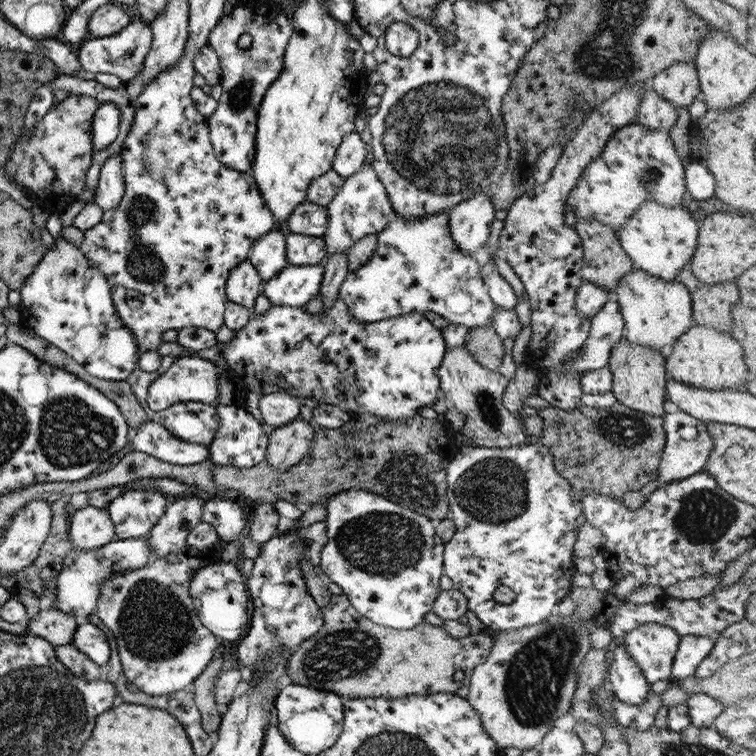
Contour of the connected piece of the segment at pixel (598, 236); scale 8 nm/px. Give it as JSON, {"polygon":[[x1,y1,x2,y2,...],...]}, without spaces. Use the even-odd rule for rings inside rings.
{"polygon":[[578,218,576,220,575,228,581,238,581,244,584,250,582,267,580,267,582,281,598,284,598,286,606,288,608,292,614,293,618,280,634,268,630,256,624,252,624,249,620,244,616,232,610,228,610,226,602,224,602,222,586,220,586,218,582,218,582,220]]}

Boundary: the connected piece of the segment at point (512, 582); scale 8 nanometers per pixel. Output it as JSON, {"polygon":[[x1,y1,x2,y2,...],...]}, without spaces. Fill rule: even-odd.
{"polygon":[[541,442,536,444,524,443,505,449,474,447,464,444,461,446,458,454,450,459,448,467,446,467,446,482,448,484,446,499,450,507,450,519,454,522,455,533,448,542,445,542,443,574,452,579,454,590,458,590,460,594,466,596,468,608,476,614,478,620,482,621,482,624,486,624,490,631,499,631,500,633,510,632,510,630,518,630,546,621,546,618,556,611,556,607,560,604,561,600,571,592,571,576,575,572,572,559,574,557,574,545,578,530,576,518,582,512,582,496,578,495,571,488,571,484,565,478,562,478,560,473,555,469,551,450],[500,584,509,586,516,593,516,598,512,603,503,604,494,599,494,592]]}

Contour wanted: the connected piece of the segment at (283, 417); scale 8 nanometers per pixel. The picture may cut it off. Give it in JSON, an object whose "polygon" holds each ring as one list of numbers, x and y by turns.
{"polygon":[[271,393,259,399,260,414,268,430,291,424,299,416,302,402,287,393]]}

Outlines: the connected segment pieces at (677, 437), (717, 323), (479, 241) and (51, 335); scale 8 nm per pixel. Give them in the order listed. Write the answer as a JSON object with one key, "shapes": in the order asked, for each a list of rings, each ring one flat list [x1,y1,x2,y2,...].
{"shapes":[[[677,411,672,414,663,416,663,430,665,431,666,446,662,451,662,458,659,464,659,474,656,480,644,485,641,494,648,499,650,494,666,481,675,481,683,479,702,471,712,454,714,448,714,439,710,435,706,424,699,422,696,418,685,414,685,412]],[[689,264,677,275,691,294,691,311,694,324,708,326,718,332,729,332,733,326,732,306,739,302,735,281,722,284,704,284,692,274]],[[486,191,450,206,446,211,450,235,460,250,471,254,488,240,496,209]],[[50,214,46,228,54,236,56,246,47,249,34,272,19,289,22,300,18,307,20,323,68,354,91,376,104,381,127,381,138,368,141,353,132,329,117,314,108,279,80,247,60,235,63,226,59,216]]]}

